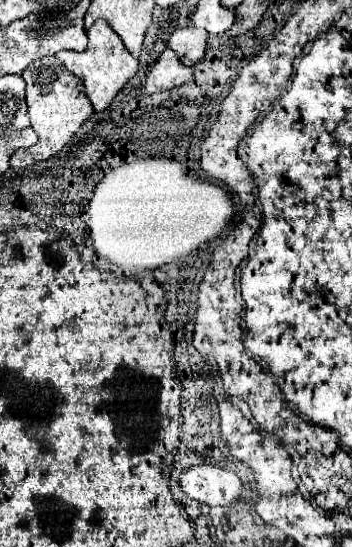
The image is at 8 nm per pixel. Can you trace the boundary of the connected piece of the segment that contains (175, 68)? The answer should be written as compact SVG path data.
M166 49L158 57L158 61L152 65L150 75L144 83L144 91L148 95L160 93L160 87L168 87L168 91L170 91L174 87L180 87L180 85L192 81L192 77L194 77L194 69L180 63L178 55L172 49Z

